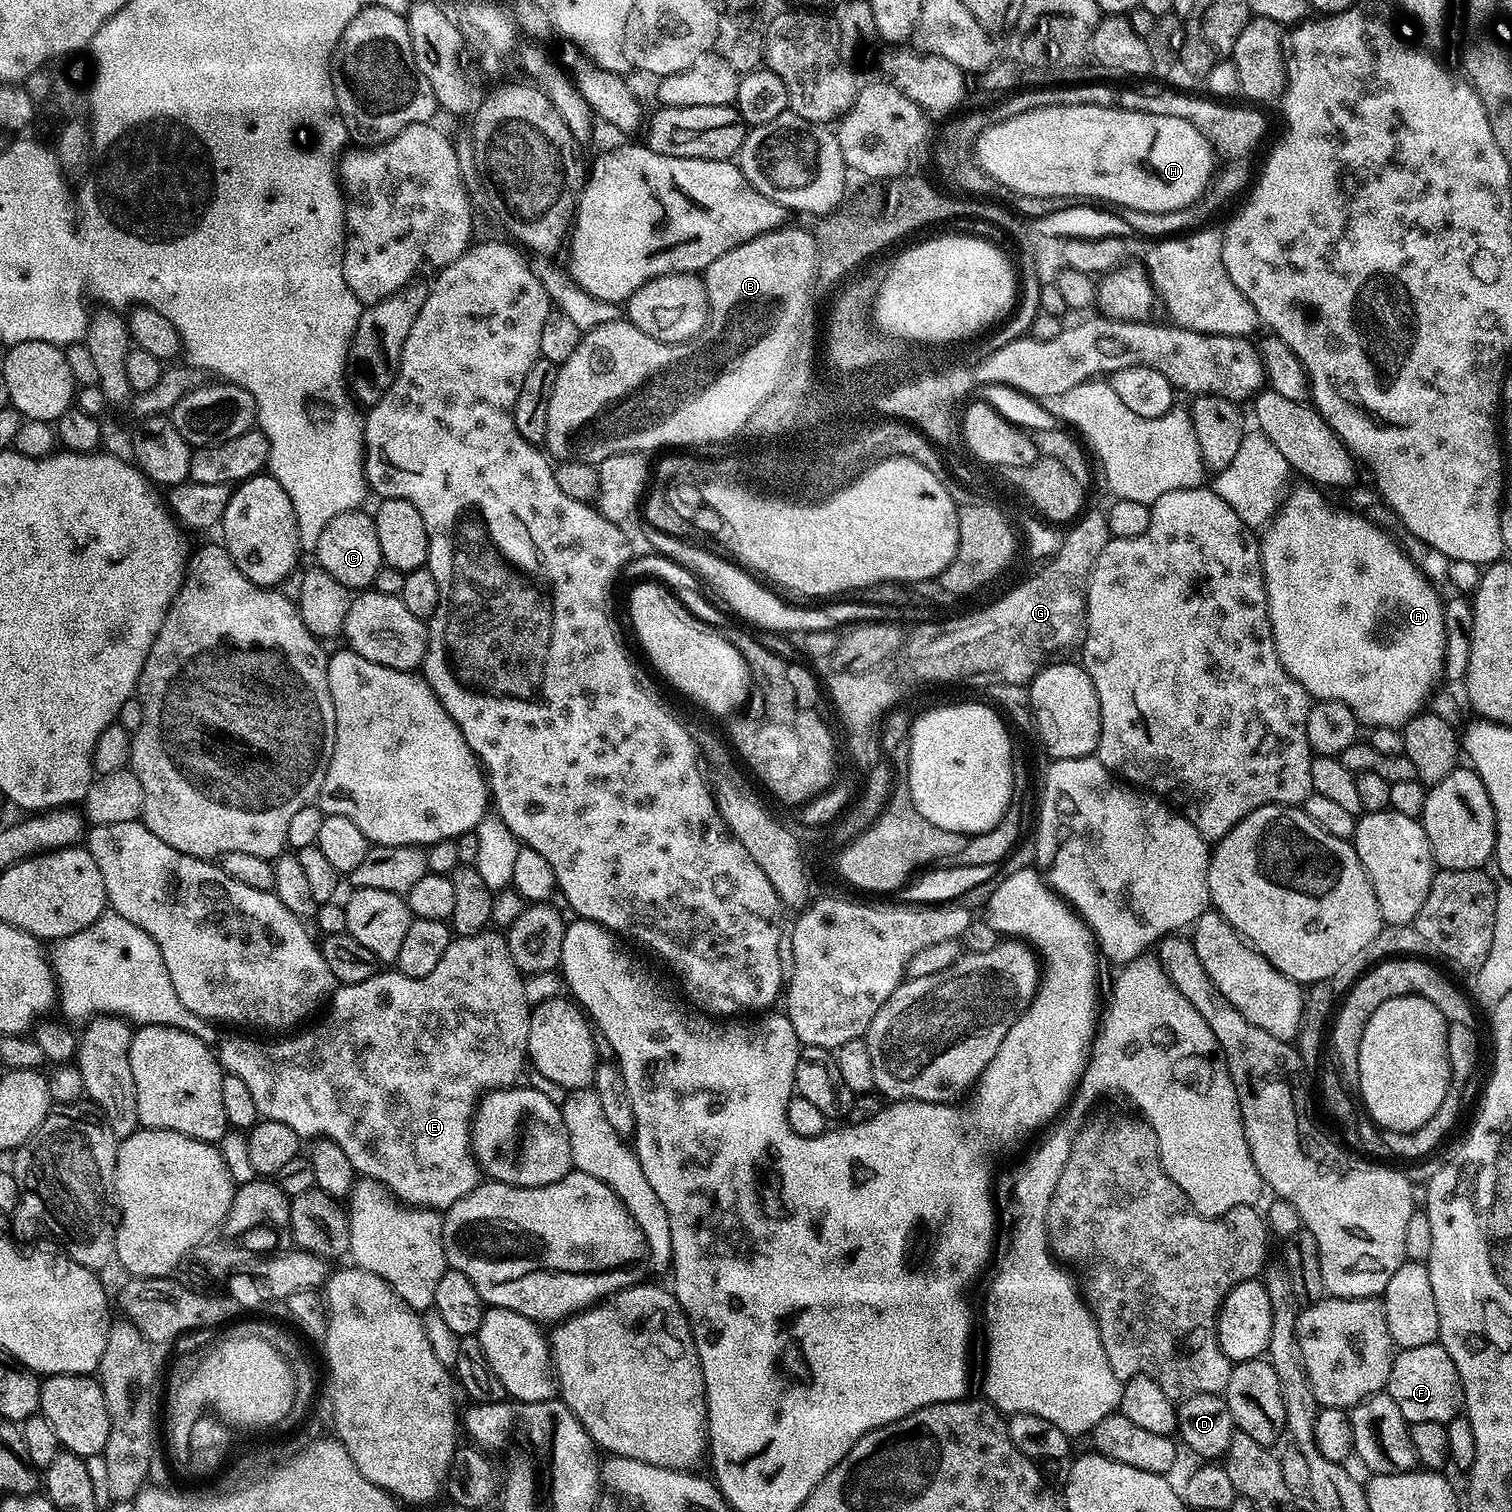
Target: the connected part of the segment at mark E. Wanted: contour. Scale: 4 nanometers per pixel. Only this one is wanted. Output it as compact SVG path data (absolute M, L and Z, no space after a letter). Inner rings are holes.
M492 931L475 932L473 936L456 936L446 946L442 962L438 962L438 966L434 966L434 970L430 970L426 978L410 978L399 970L381 970L375 976L366 978L366 982L340 984L330 997L332 1009L329 1010L328 1017L317 1028L312 1028L301 1036L276 1038L273 1039L276 1040L273 1044L247 1040L244 1036L236 1036L233 1040L225 1039L218 1048L218 1059L223 1071L246 1082L246 1087L254 1097L254 1106L258 1106L263 1119L286 1122L286 1126L290 1126L290 1130L294 1130L302 1138L324 1137L338 1142L346 1158L350 1158L357 1174L384 1184L399 1201L407 1205L447 1210L451 1204L470 1194L470 1190L474 1190L482 1182L480 1165L477 1164L470 1147L470 1123L477 1102L483 1094L491 1090L513 1087L519 1081L516 1079L519 1078L524 1064L526 1068L528 1060L532 1008L526 998L525 977L510 954L507 935L500 933L499 936Z

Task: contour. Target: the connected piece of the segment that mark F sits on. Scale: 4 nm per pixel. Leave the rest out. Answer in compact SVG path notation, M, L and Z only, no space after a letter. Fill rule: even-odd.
M1439 1342L1399 1349L1393 1355L1386 1394L1398 1402L1402 1418L1409 1425L1418 1422L1447 1422L1461 1415L1464 1407L1464 1383L1458 1370Z

